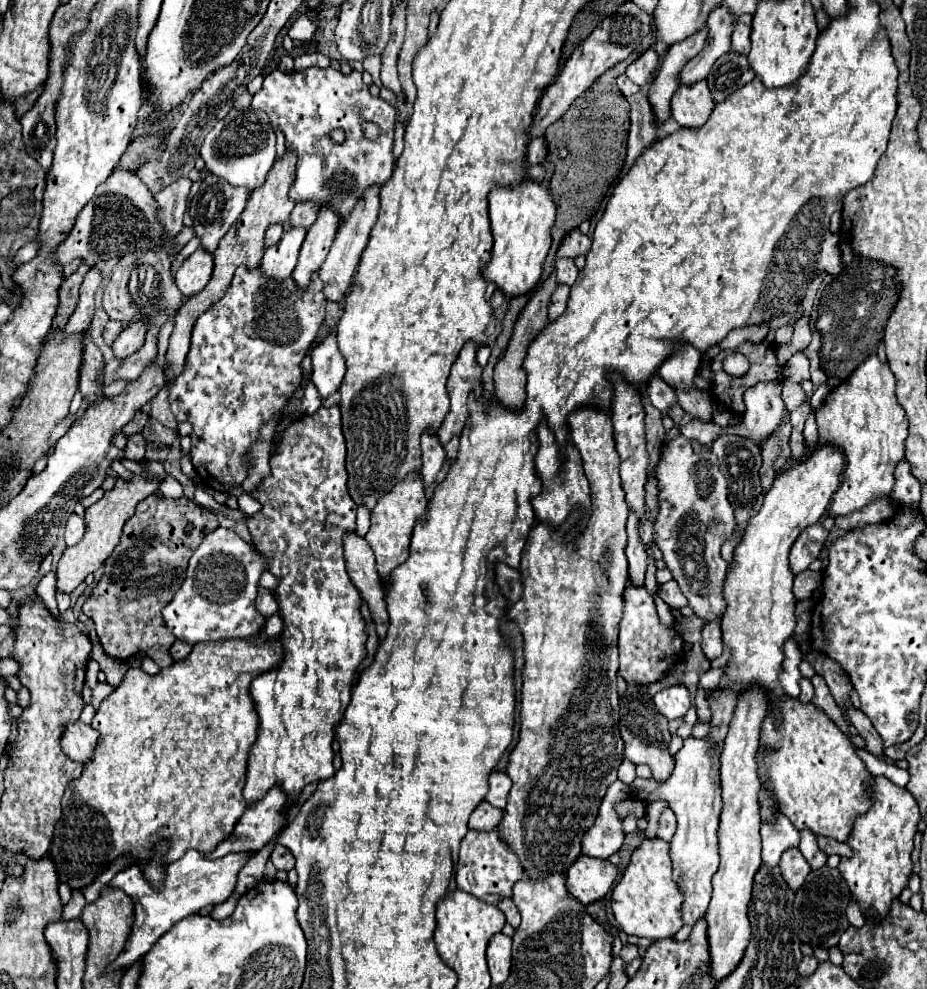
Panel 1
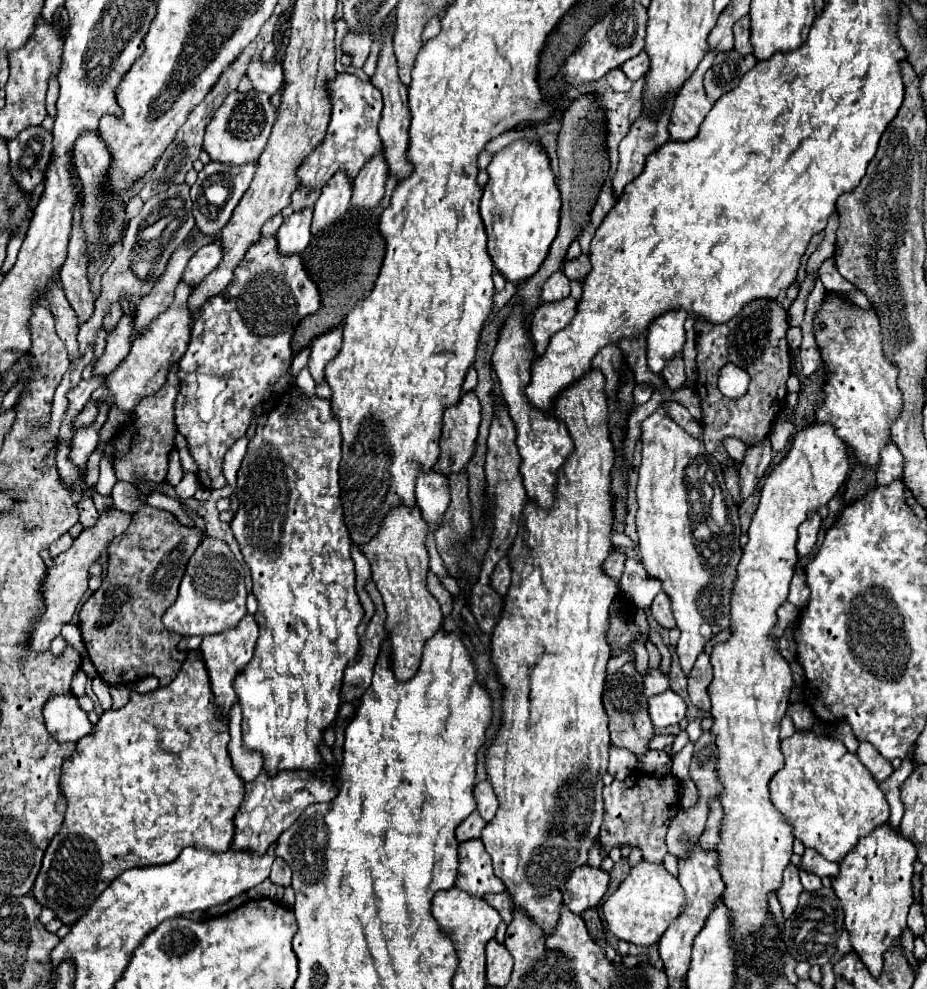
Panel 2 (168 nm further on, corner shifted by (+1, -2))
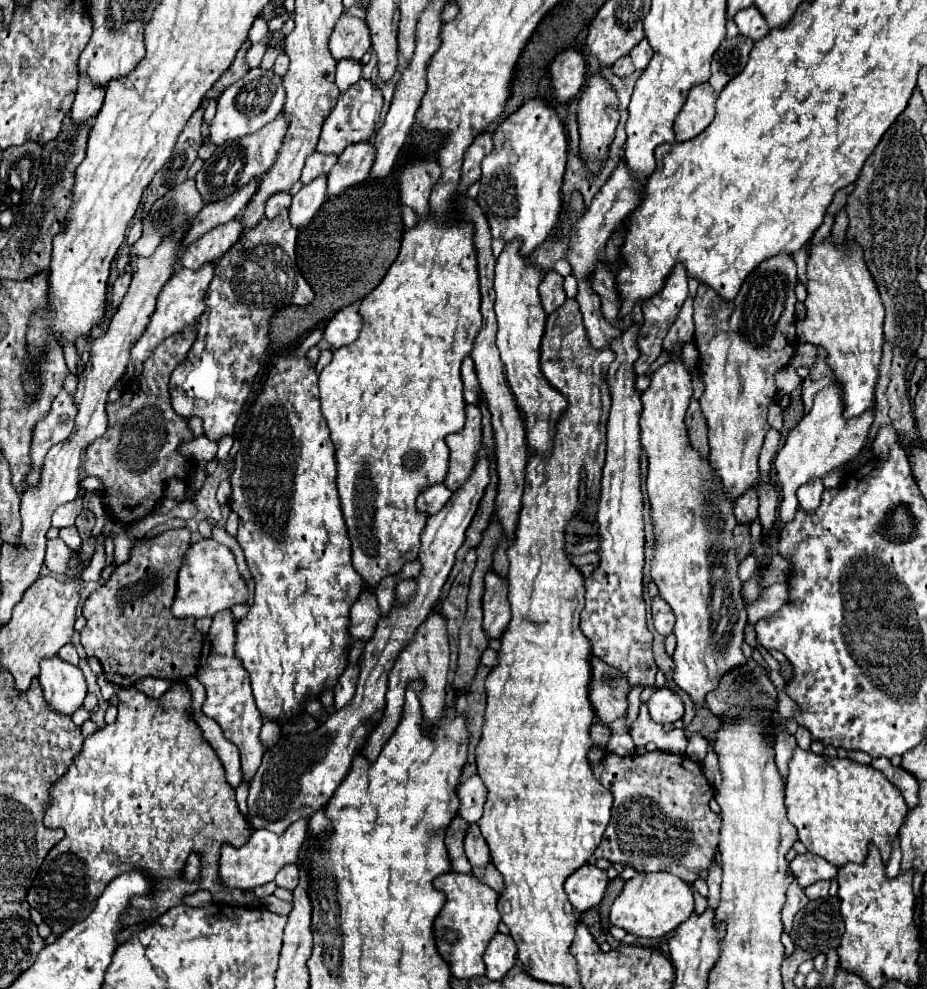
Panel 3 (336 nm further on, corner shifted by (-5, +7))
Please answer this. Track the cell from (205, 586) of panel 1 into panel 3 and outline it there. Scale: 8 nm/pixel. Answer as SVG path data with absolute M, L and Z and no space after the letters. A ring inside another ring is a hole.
M199 539L197 543L193 543L177 573L177 595L173 601L173 615L195 619L213 617L215 613L231 609L233 605L245 601L247 585L237 571L237 563L231 549L213 539Z

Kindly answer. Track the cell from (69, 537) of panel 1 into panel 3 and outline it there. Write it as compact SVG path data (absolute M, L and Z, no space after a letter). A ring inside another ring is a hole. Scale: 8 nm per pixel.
M63 539L47 541L45 567L47 567L49 573L55 573L55 575L67 575L67 573L71 573L69 559L71 559L71 551L69 551L69 547L63 543Z

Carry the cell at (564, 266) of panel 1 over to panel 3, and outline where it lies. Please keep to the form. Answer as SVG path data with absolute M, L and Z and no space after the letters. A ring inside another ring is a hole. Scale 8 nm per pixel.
M549 271L539 287L539 295L543 301L543 309L545 313L553 313L559 305L563 305L565 301L565 291L563 291L563 277L555 271Z

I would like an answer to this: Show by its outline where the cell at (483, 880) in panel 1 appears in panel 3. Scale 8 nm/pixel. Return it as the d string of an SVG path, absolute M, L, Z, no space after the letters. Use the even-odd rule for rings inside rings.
M471 823L467 827L467 833L465 833L465 855L467 855L469 863L477 865L477 867L485 867L491 861L489 847L485 845L485 839L481 837L481 831L479 831L477 823L475 825Z

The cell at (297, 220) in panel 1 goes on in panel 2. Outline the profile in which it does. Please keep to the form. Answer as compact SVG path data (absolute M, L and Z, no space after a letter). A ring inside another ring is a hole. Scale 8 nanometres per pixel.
M297 188L295 192L293 192L293 202L291 202L291 206L293 206L293 210L299 210L299 208L313 208L315 206L315 202L317 202L317 198L319 198L319 190L309 190L309 188Z

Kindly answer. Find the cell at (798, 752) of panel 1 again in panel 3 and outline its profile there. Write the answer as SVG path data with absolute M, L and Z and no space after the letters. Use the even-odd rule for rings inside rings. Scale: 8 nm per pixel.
M795 749L789 763L789 777L785 787L785 807L789 821L797 827L799 841L809 853L823 857L835 867L845 863L865 863L869 845L877 845L883 863L891 857L891 843L909 811L901 791L893 787L869 765L859 765L849 759L825 761L823 755Z

